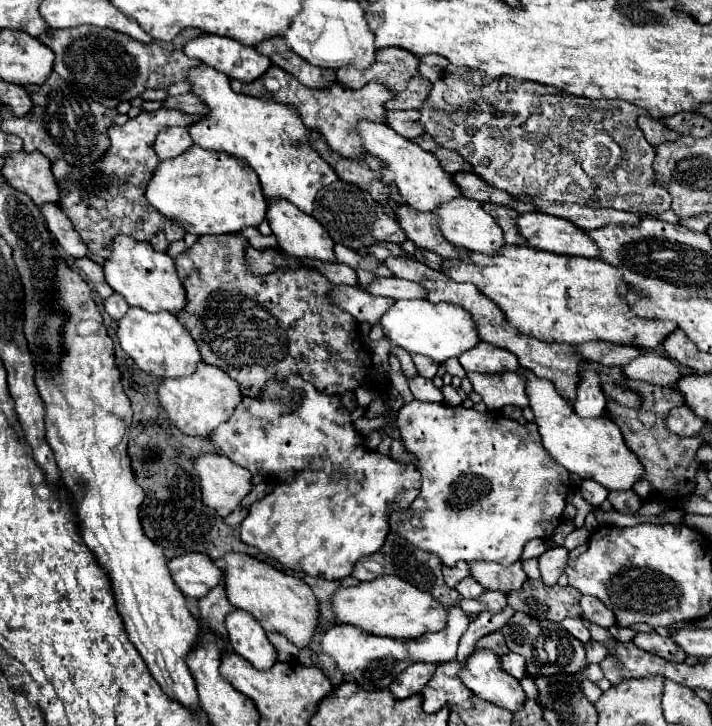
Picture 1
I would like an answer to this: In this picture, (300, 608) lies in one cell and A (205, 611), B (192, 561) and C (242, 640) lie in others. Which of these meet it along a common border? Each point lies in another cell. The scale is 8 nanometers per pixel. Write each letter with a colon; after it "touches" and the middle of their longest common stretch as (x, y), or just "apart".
A: touches (227, 596)
B: touches (222, 572)
C: touches (253, 617)

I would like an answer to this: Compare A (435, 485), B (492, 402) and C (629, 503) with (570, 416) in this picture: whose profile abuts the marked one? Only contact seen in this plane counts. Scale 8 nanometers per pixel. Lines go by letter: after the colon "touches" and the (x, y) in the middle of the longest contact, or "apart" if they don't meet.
A: touches (548, 451)
B: touches (524, 387)
C: touches (620, 489)

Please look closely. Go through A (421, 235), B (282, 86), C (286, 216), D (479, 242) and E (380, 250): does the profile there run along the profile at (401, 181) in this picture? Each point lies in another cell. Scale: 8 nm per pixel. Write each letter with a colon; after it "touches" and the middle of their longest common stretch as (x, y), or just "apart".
A: touches (417, 209)
B: touches (359, 134)
C: apart
D: touches (447, 200)
E: apart

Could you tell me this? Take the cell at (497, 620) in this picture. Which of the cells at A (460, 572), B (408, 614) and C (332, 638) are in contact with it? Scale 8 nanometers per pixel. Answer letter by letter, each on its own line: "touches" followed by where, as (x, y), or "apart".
A: apart
B: apart
C: touches (459, 640)

